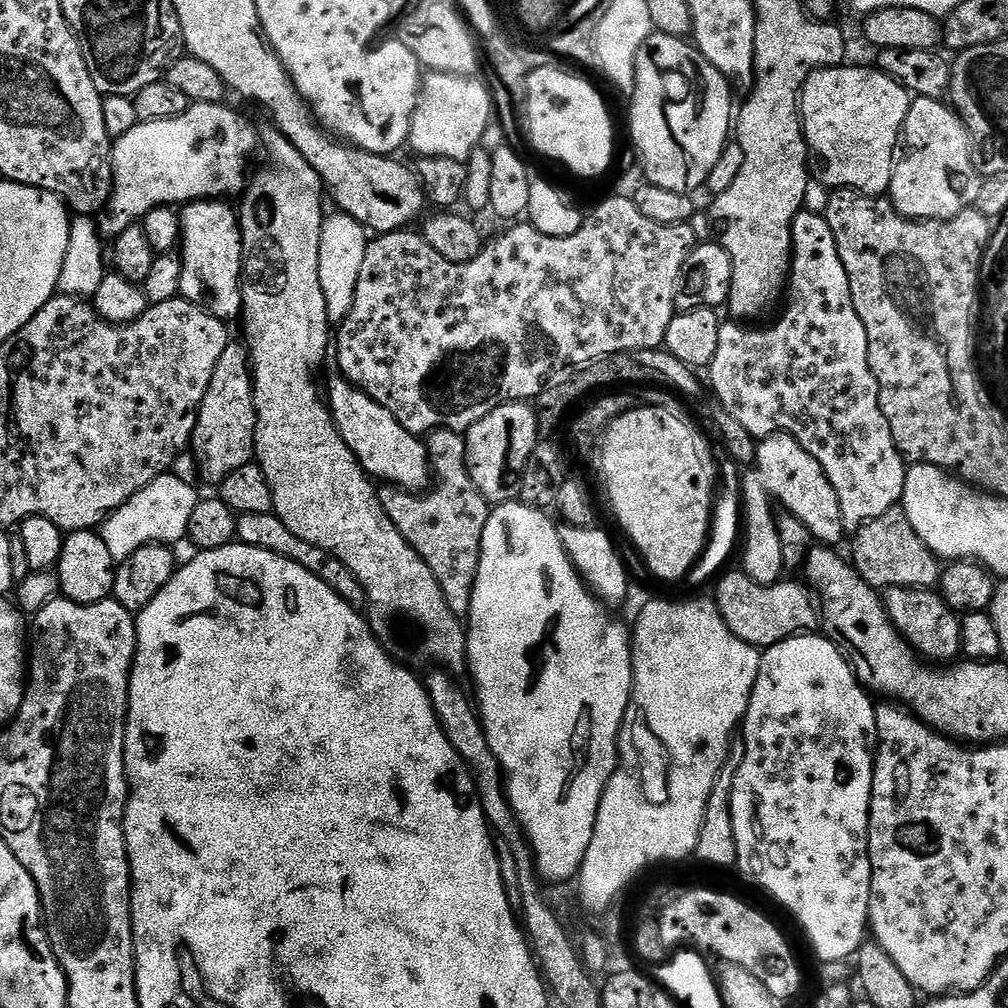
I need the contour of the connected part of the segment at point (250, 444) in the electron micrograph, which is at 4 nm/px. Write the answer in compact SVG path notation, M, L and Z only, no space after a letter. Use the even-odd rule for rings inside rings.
M229 342L214 366L214 378L210 378L210 390L202 398L198 422L194 426L191 455L196 455L200 472L212 483L219 485L238 466L253 463L256 454L256 407L252 389L252 362L243 343Z

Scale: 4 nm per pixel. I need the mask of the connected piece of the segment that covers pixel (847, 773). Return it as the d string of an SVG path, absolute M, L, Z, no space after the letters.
M823 634L792 636L789 640L783 640L763 649L758 678L754 682L752 697L748 703L748 713L742 721L743 732L744 757L742 766L738 766L732 787L732 821L739 871L744 871L758 887L765 888L778 903L785 904L796 915L796 920L804 927L804 932L808 935L808 940L812 943L818 959L825 960L828 964L836 964L839 960L851 961L860 947L866 943L866 937L870 932L868 911L870 910L872 867L868 857L868 823L872 801L874 737L877 735L876 704L873 697L856 679L847 657L842 655L840 649L827 636Z

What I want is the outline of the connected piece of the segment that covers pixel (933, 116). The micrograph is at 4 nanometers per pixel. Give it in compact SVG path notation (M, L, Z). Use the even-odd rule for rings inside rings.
M915 97L908 107L902 140L908 143L908 153L895 163L890 189L897 212L910 220L949 220L975 205L982 173L974 159L974 141L964 121L944 100Z

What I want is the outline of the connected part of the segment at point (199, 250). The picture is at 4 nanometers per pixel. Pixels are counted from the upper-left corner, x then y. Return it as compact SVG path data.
M223 199L198 200L183 205L180 212L180 245L182 260L180 296L192 304L199 304L205 312L225 322L241 315L244 307L242 269L244 242L240 239L238 212Z

